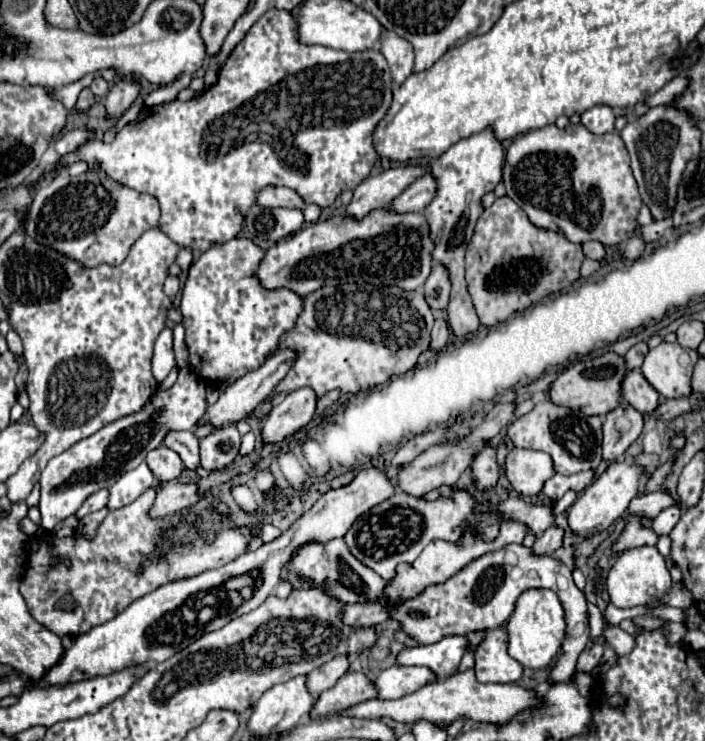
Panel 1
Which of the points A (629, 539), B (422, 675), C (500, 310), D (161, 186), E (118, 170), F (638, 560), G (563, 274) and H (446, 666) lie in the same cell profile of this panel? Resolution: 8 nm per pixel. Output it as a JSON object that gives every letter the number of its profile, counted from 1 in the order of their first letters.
{"A":1,"B":2,"C":3,"D":4,"E":4,"F":5,"G":3,"H":6}

